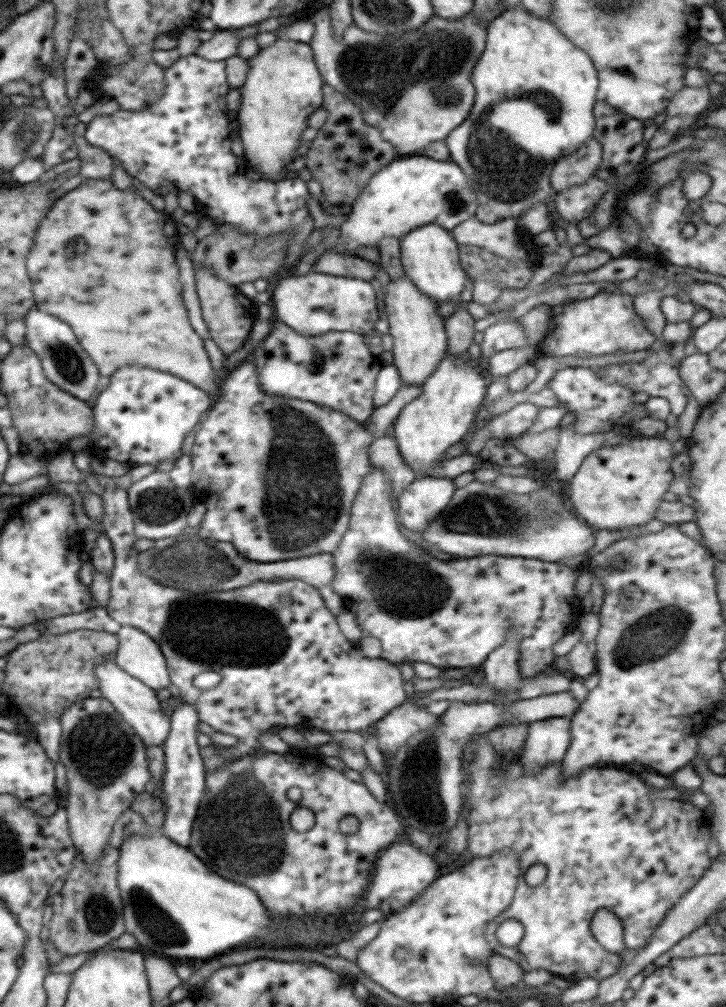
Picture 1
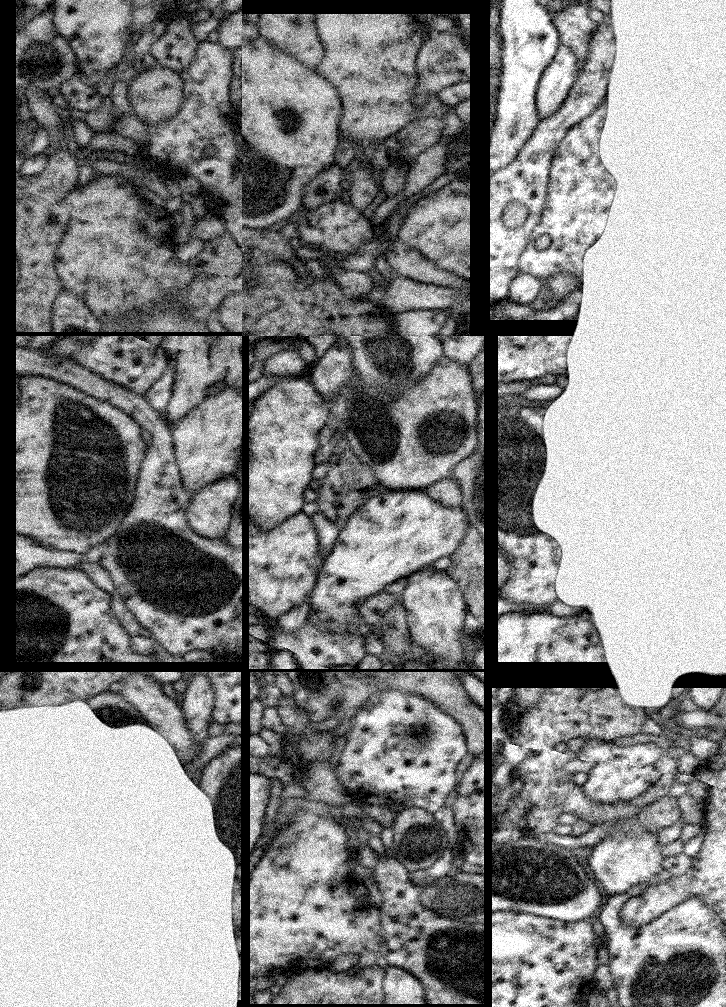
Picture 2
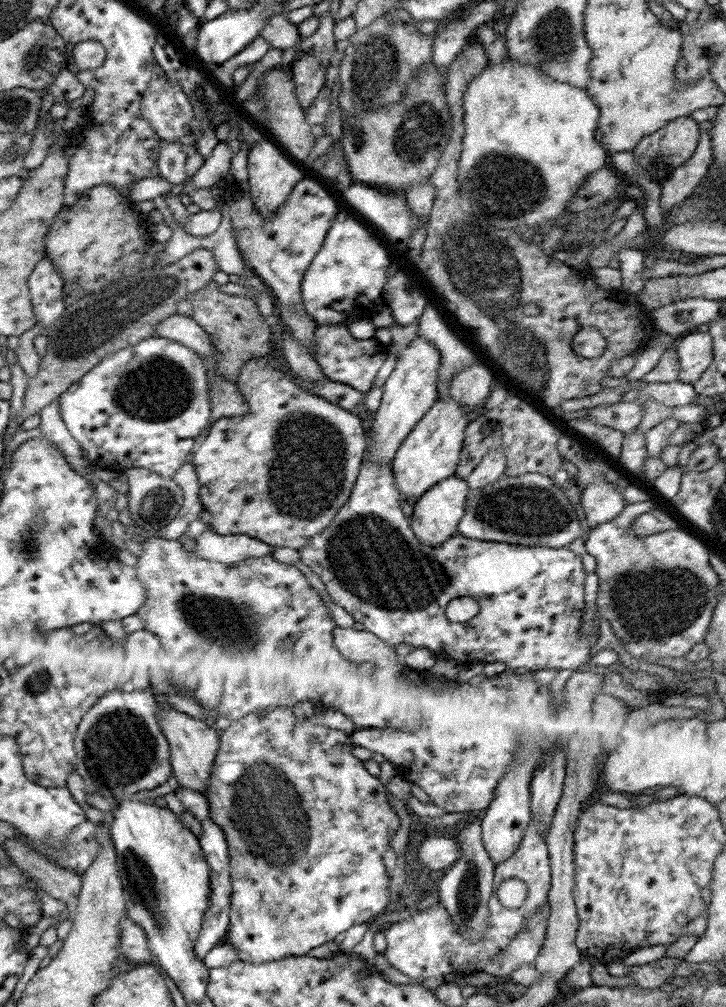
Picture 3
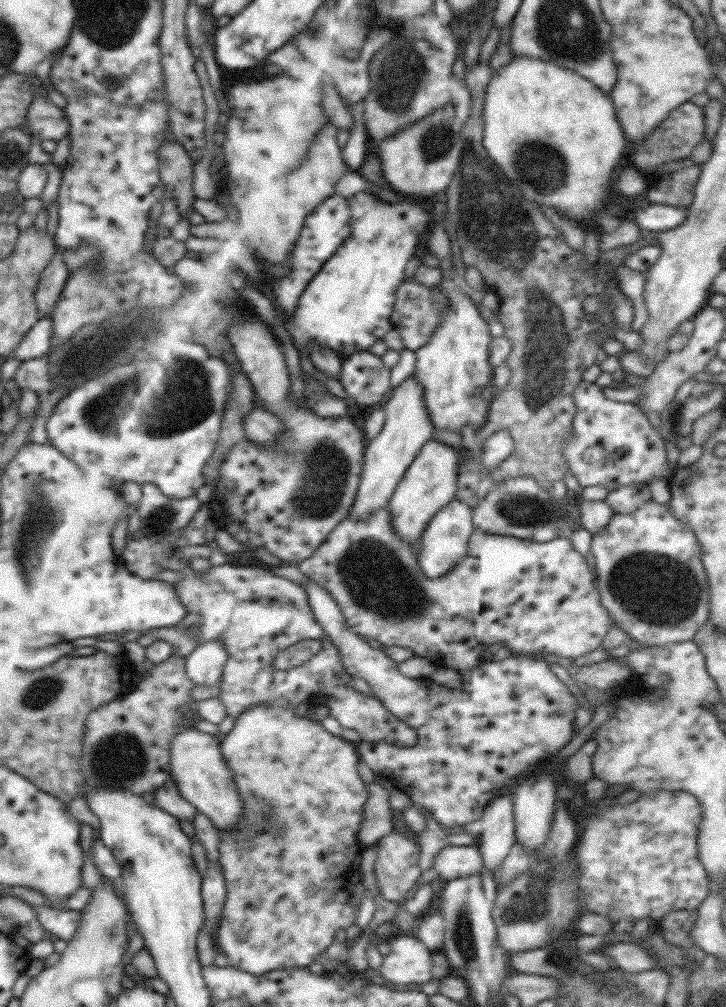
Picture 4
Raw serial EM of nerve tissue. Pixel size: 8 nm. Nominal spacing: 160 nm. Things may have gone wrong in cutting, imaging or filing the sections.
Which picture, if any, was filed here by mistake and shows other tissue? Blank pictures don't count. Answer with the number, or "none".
none

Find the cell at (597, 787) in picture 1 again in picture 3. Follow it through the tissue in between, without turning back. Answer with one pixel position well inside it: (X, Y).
(641, 877)

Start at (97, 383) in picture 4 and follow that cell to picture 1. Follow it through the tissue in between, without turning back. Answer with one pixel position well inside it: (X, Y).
(142, 418)

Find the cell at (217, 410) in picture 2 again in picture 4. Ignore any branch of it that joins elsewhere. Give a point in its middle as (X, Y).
(430, 485)

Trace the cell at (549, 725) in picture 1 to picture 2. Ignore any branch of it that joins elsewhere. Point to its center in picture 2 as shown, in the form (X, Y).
(559, 78)

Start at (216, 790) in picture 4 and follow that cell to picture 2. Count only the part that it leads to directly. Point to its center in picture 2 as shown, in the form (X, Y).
(167, 721)

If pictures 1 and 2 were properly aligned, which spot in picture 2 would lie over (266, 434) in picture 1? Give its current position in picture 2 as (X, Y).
(49, 427)

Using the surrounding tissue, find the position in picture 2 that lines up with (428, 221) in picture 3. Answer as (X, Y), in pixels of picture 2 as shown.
(447, 533)

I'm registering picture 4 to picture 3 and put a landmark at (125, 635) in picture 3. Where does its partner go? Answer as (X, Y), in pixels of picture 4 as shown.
(132, 646)

